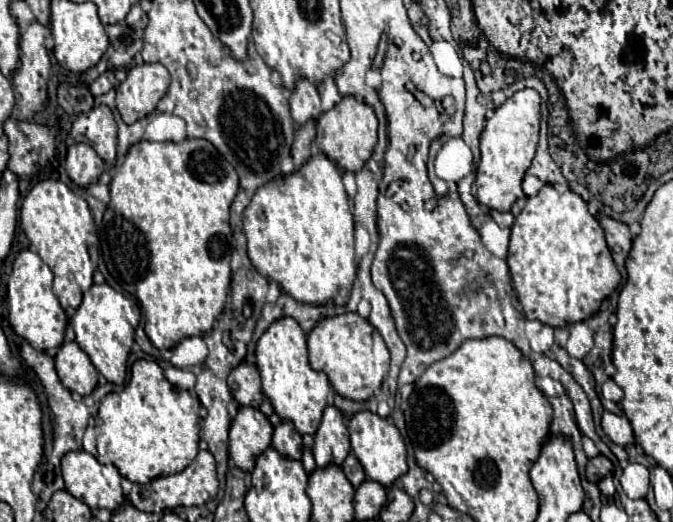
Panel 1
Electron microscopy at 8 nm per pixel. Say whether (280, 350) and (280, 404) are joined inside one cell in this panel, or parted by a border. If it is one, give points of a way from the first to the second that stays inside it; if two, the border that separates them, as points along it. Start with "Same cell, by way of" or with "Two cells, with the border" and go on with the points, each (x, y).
Same cell, by way of (284, 368)

